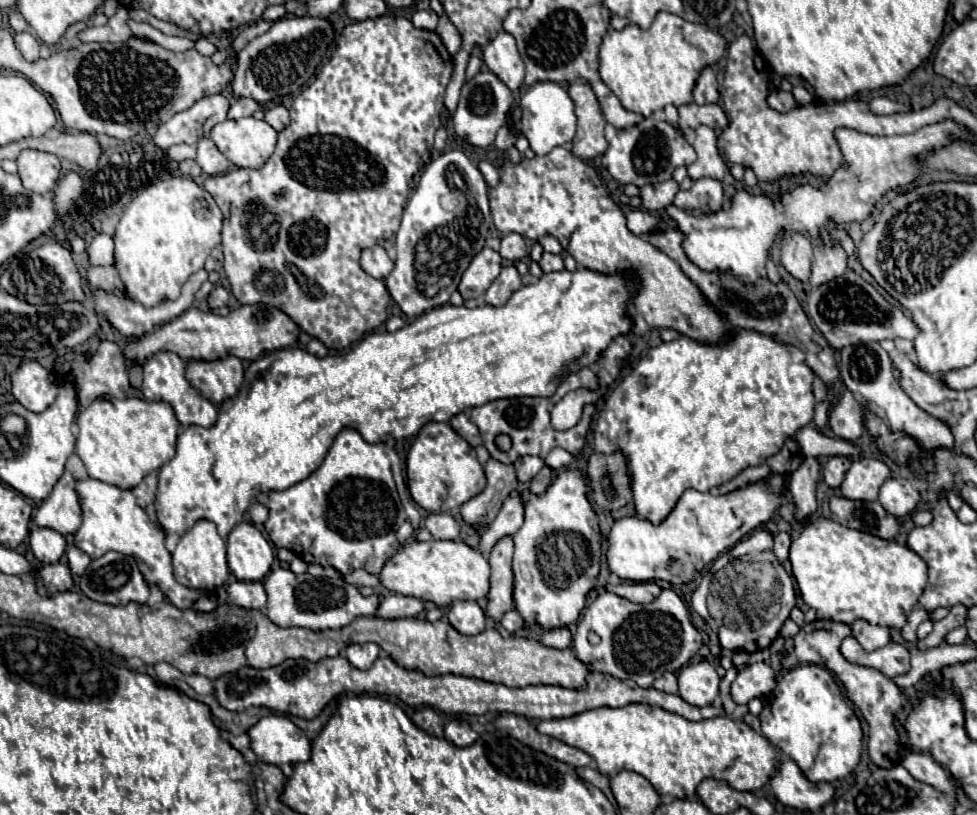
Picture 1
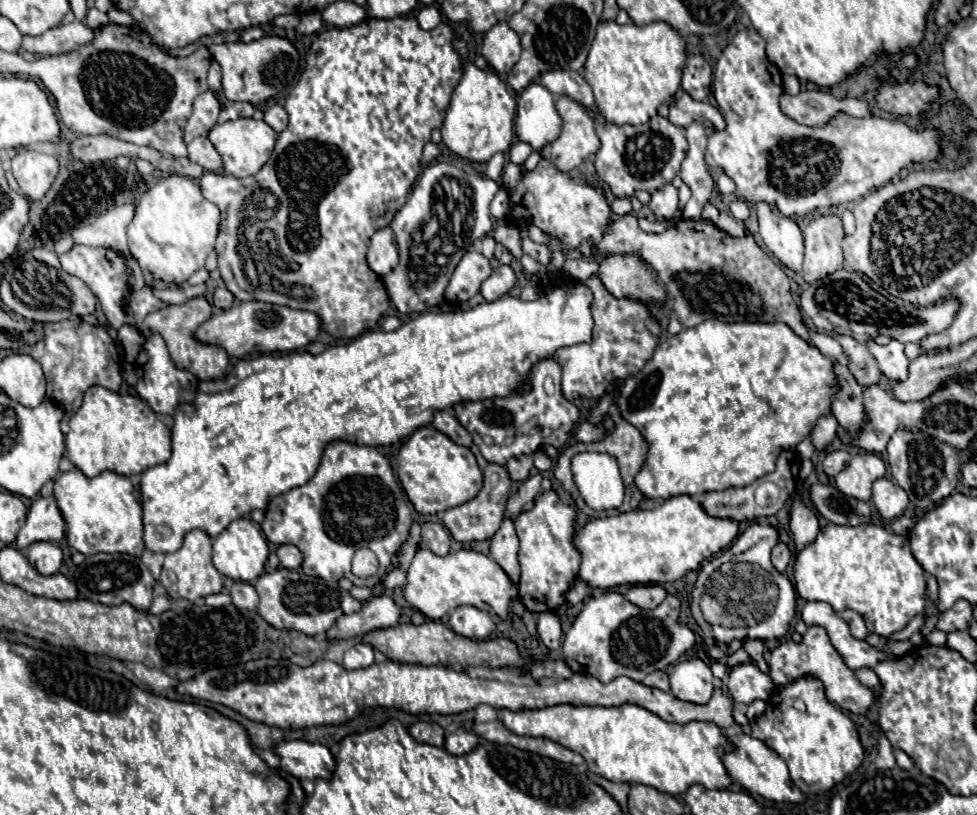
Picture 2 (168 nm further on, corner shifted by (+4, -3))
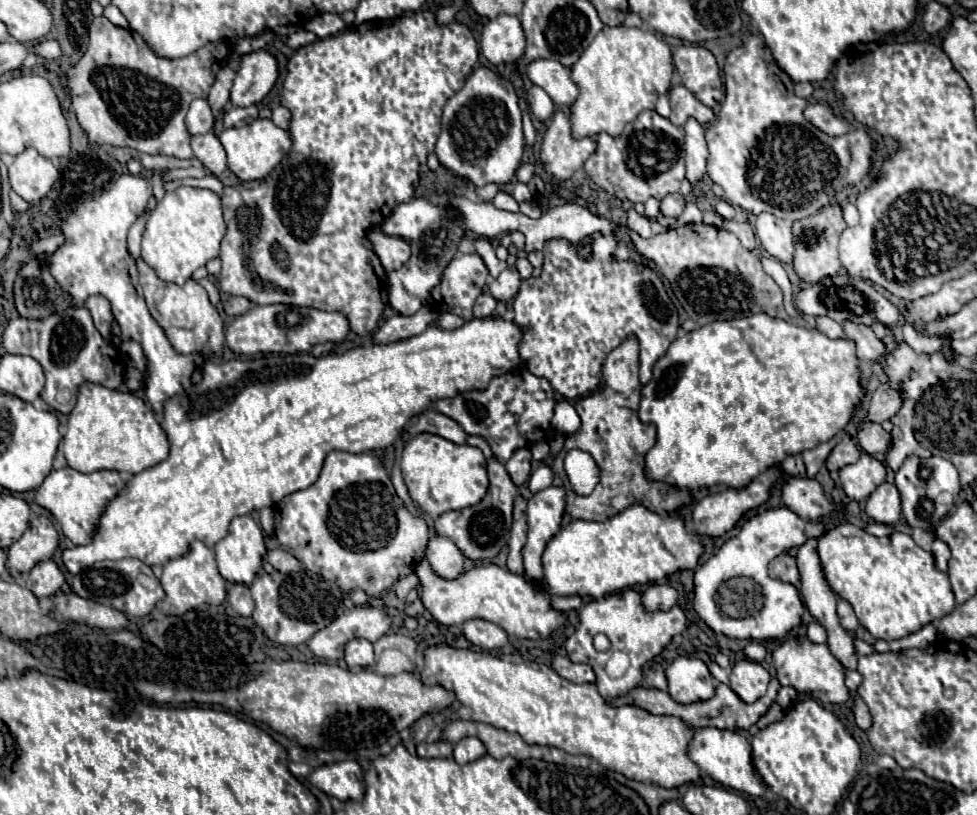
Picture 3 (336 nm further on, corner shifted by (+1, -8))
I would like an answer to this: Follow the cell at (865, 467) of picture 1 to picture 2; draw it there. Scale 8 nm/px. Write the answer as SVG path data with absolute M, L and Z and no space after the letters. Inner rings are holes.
M860 453L854 455L850 465L836 475L836 487L854 499L870 501L872 497L872 483L886 475L884 461L874 453Z

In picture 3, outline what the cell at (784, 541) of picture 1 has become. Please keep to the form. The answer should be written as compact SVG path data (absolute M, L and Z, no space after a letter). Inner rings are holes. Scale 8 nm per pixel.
M781 554L769 562L769 576L773 580L799 584L799 570L795 564L795 558L789 554Z

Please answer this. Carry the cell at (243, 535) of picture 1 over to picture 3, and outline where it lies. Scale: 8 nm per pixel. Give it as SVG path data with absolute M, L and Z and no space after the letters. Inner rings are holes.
M235 516L227 536L217 542L215 558L219 574L229 582L251 584L265 556L265 536L261 526L251 516Z

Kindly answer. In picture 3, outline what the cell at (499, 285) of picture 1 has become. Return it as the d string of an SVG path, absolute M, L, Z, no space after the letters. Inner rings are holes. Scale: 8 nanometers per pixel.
M505 268L499 278L495 278L487 290L489 296L493 296L495 300L501 302L509 302L515 298L515 294L519 292L521 286L521 276L517 272L517 268Z

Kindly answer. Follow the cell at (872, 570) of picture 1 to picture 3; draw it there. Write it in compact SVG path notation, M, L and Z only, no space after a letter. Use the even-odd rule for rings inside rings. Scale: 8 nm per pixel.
M843 522L833 530L829 530L823 538L819 538L817 550L829 586L833 588L833 592L837 592L853 606L859 622L871 632L873 638L881 638L881 640L903 638L907 634L921 630L925 624L941 620L943 616L951 614L955 608L955 596L947 572L937 570L933 554L917 546L909 534L893 532L889 536L877 538L867 534L863 528Z

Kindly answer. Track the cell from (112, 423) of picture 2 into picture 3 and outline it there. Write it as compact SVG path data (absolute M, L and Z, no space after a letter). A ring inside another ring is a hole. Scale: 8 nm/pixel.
M87 382L79 388L77 404L69 414L63 454L67 464L79 472L117 470L137 474L163 462L169 454L169 442L155 414L139 396Z

